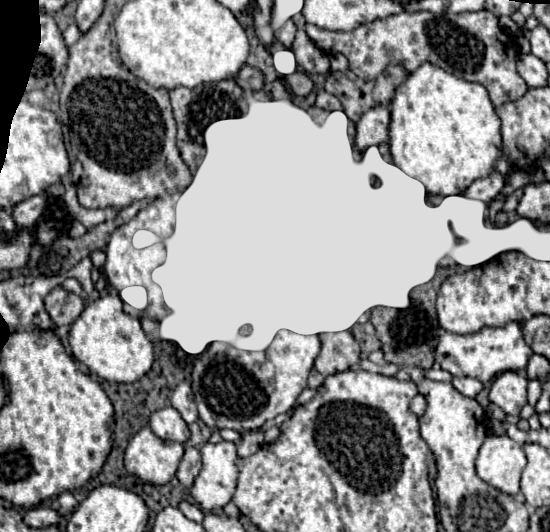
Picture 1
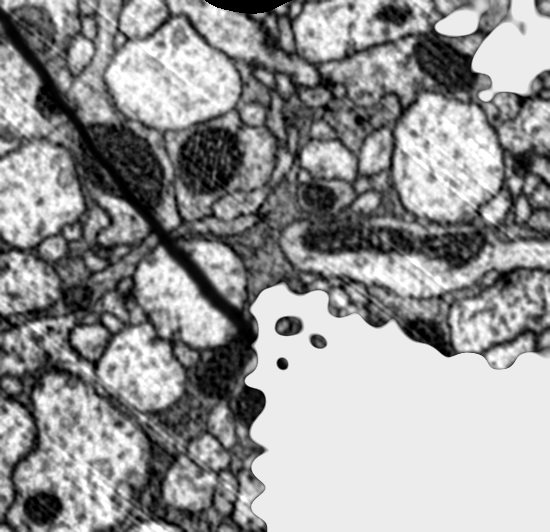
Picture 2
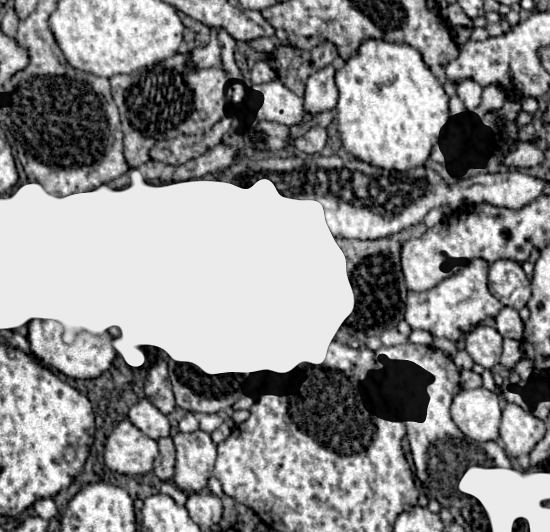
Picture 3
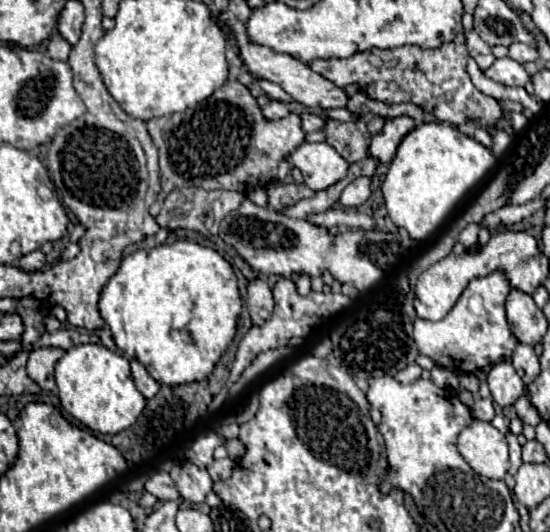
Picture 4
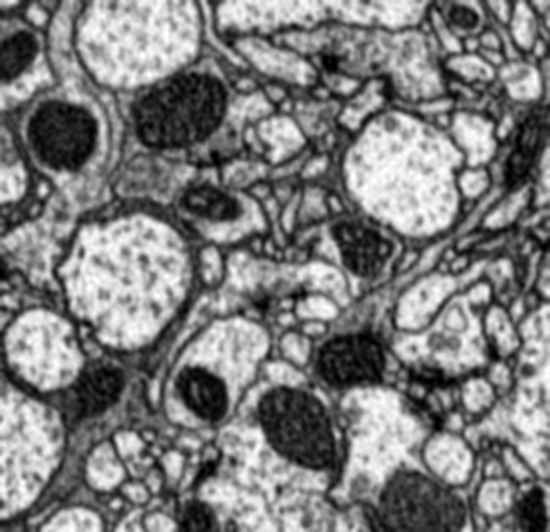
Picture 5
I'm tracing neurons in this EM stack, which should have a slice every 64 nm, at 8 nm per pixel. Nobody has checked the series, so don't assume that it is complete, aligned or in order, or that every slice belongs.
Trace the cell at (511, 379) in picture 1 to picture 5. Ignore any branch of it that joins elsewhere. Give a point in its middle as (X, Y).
(478, 394)

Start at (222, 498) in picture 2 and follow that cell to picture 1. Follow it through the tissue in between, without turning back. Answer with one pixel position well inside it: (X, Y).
(189, 468)

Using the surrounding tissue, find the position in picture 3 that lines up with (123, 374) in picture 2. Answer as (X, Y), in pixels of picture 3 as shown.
(57, 343)

